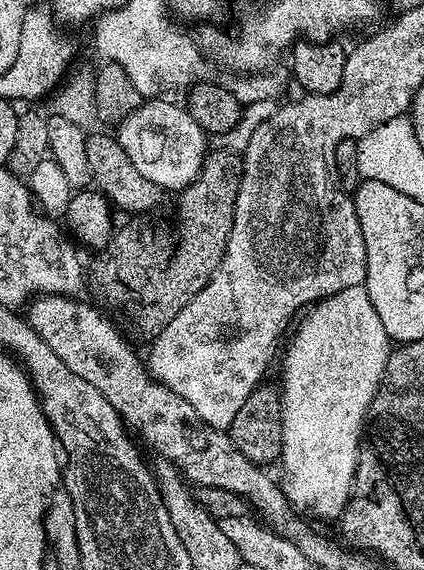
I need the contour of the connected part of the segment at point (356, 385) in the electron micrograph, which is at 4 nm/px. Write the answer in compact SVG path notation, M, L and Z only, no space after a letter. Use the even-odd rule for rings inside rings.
M364 285L347 287L344 291L335 291L335 295L324 297L300 321L301 326L292 330L293 338L292 333L288 338L285 366L281 369L279 392L283 443L279 465L289 473L289 482L284 482L283 488L294 510L309 519L318 517L321 521L329 521L332 517L333 520L340 518L345 504L353 495L357 449L361 445L365 418L369 416L373 396L385 374L391 342L387 331L383 331L383 323Z

